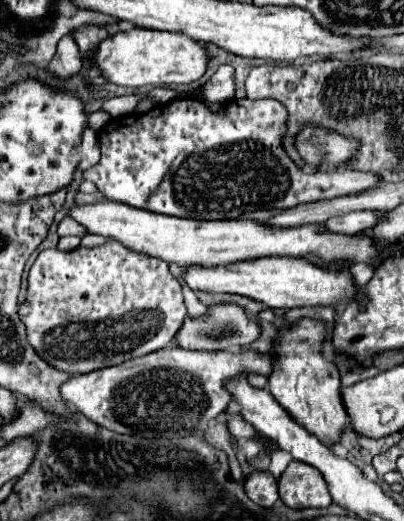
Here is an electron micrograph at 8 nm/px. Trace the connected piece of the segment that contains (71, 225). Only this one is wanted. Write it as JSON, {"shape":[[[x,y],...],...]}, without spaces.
{"shape":[[[68,216],[58,224],[57,234],[59,237],[70,235],[83,237],[87,234],[87,231],[84,226],[80,225],[78,222]]]}

